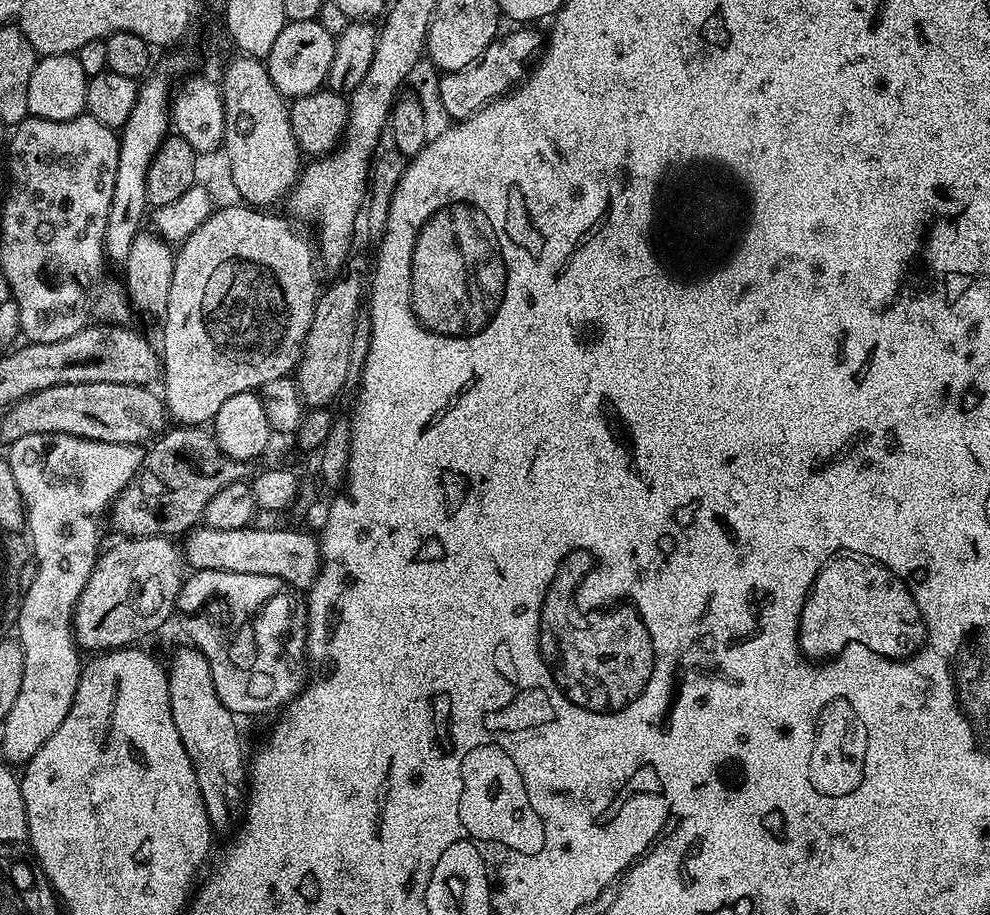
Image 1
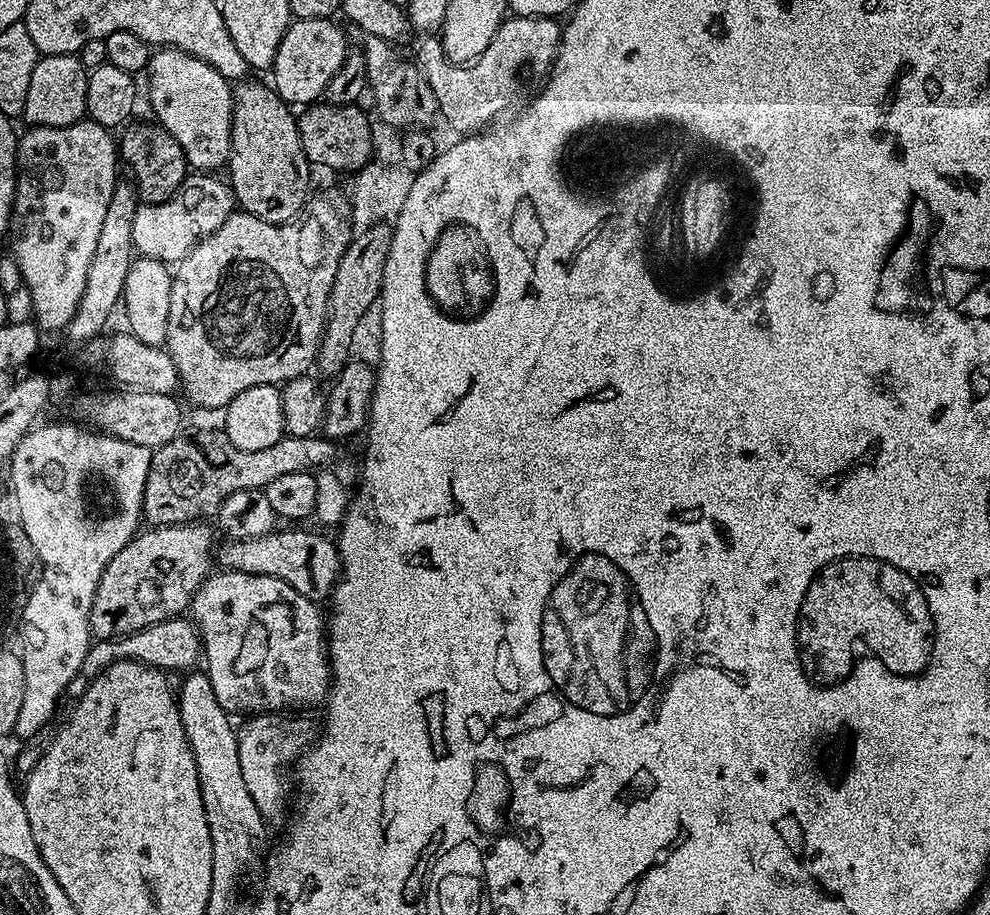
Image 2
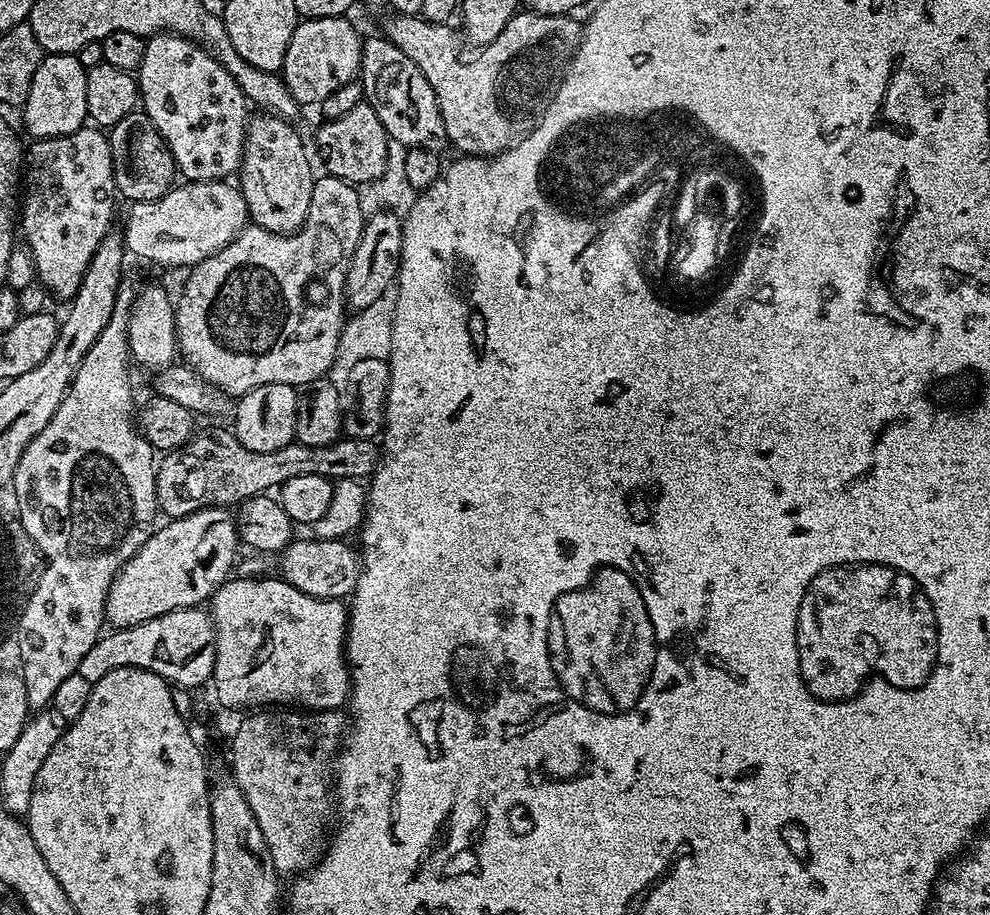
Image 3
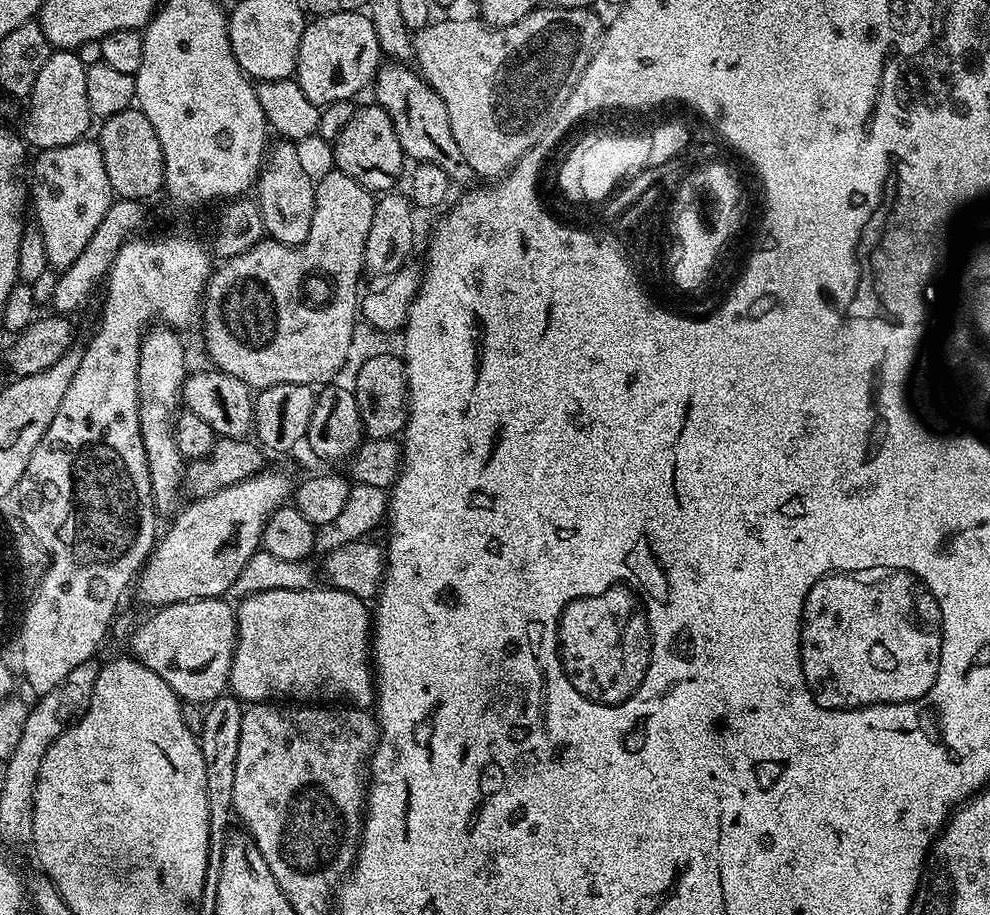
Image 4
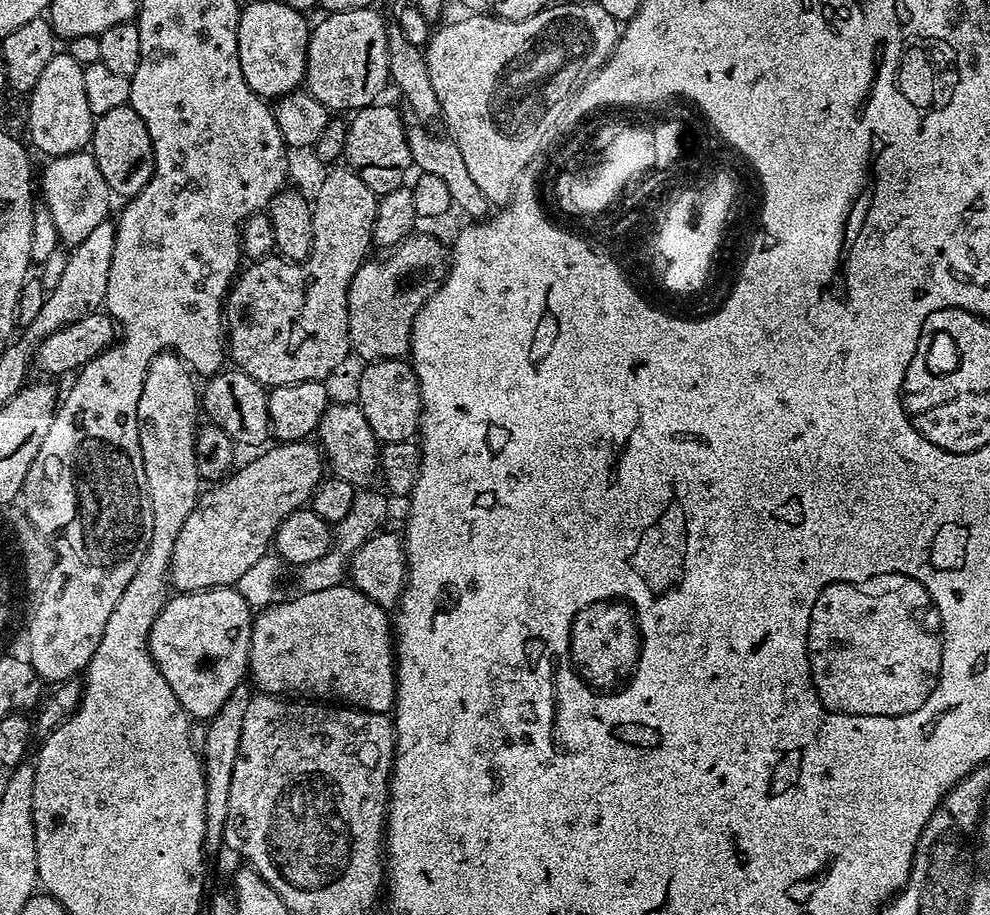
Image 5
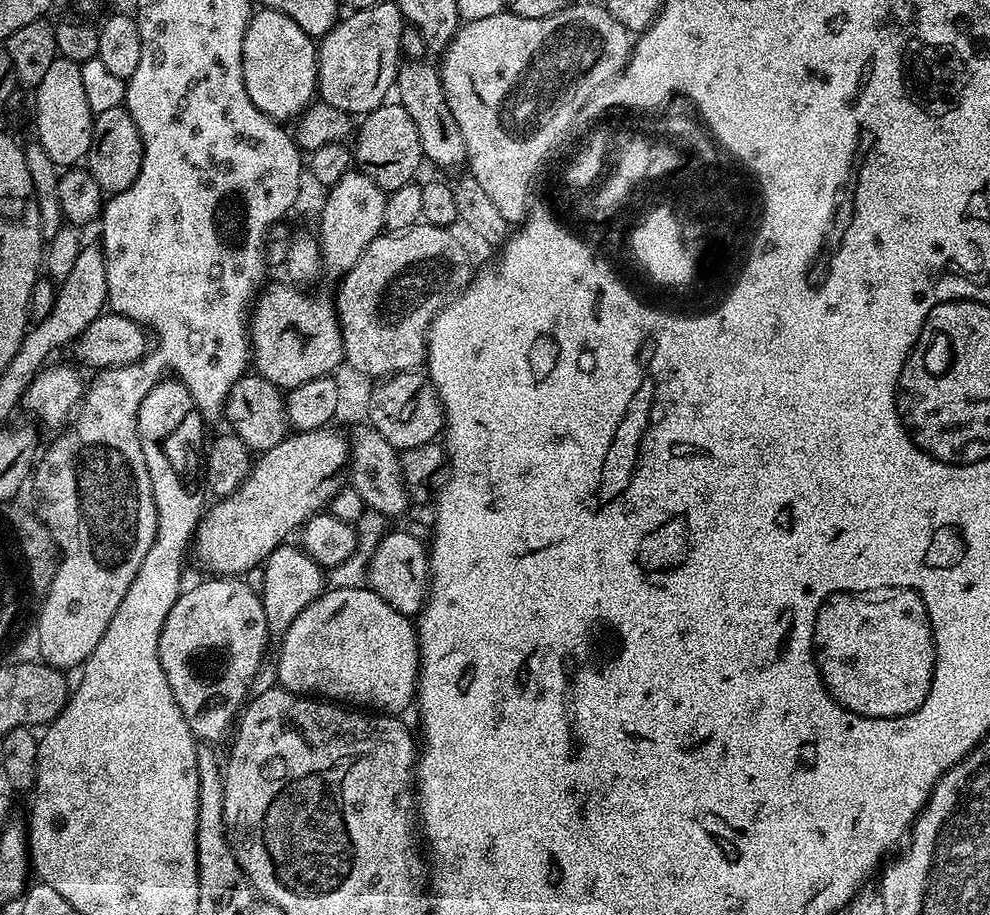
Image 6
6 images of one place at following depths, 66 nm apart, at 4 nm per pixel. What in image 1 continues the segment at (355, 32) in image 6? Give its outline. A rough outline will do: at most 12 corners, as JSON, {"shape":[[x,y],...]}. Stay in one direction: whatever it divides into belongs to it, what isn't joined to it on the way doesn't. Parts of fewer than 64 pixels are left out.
{"shape":[[287,21],[266,57],[286,98],[325,87],[336,36]]}

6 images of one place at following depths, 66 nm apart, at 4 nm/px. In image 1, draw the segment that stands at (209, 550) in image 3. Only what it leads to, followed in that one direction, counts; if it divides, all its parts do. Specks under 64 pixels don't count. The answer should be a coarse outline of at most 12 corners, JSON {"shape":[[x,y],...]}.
{"shape":[[167,536],[101,551],[72,611],[92,654],[139,645],[186,579]]}

